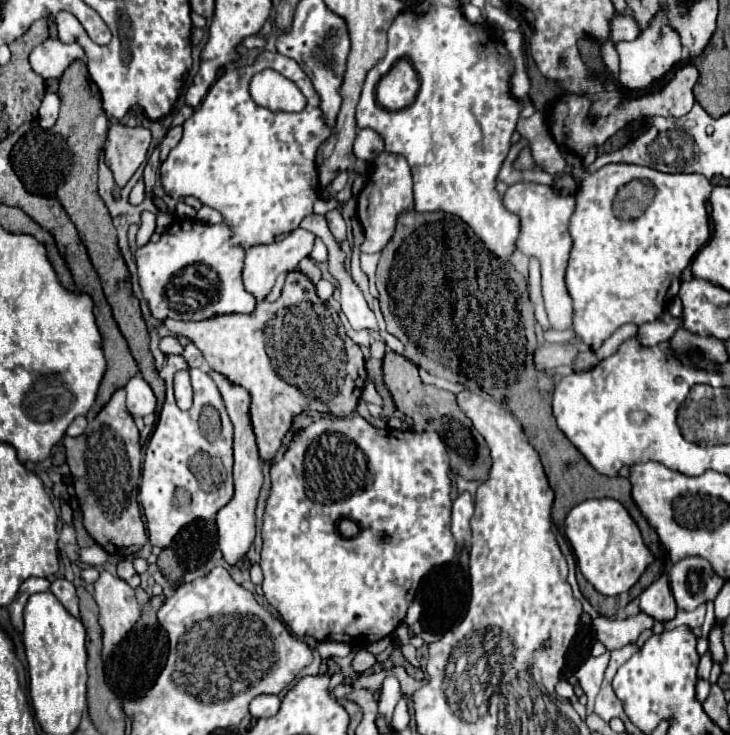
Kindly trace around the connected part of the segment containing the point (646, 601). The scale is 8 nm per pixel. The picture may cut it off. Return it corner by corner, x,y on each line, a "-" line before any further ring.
665,574
659,580
655,580
639,596
639,608
641,608
641,612
645,612
647,616
651,616
659,622
667,622
667,620
675,618
677,604
675,604
675,598
673,598
671,590
669,590

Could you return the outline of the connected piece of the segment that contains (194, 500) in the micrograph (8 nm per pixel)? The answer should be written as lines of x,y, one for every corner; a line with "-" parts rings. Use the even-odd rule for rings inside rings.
167,356
165,366
159,370
167,386
167,398
145,450
139,484
139,500
147,516
151,544
159,548
167,548
185,524
197,518
215,518
233,496
233,424
227,416
223,398
205,370
189,368
195,392
193,406
187,412
179,410
173,398
173,374
183,368
189,368
183,356

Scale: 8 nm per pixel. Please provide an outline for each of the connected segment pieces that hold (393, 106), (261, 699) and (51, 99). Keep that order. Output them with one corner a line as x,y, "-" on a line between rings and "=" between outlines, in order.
401,60
379,82
377,100
387,110
401,110
413,102
413,98
417,96
417,90
419,90
417,72
411,70
411,64
407,60
=
261,694
261,696
253,698
249,708
251,708
253,718
269,718
269,716
277,714
277,710
281,708
281,698
271,696
271,694
=
47,92
39,108
39,124
43,128
51,128
57,120
57,114
59,114
59,96
53,92

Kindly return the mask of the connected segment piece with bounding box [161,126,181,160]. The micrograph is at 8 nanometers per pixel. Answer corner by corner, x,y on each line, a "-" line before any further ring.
175,126
167,132
165,140
161,142
161,160
167,158
167,154
171,152
171,148
175,148
179,144
179,140
181,140
181,126

